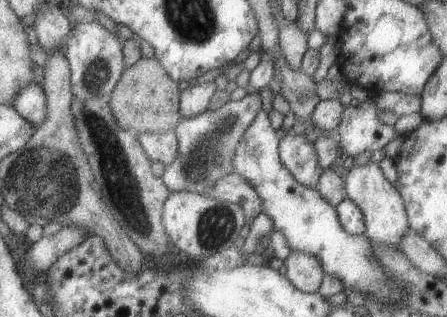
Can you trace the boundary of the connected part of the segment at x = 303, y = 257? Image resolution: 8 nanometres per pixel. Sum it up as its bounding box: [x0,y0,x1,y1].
[282,251,324,293]

